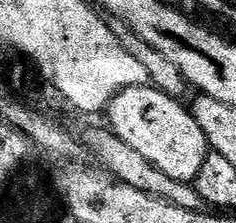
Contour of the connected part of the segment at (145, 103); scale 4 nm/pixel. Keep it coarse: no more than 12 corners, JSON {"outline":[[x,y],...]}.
{"outline":[[150,85],[111,98],[125,145],[194,184],[209,148],[180,100]]}

